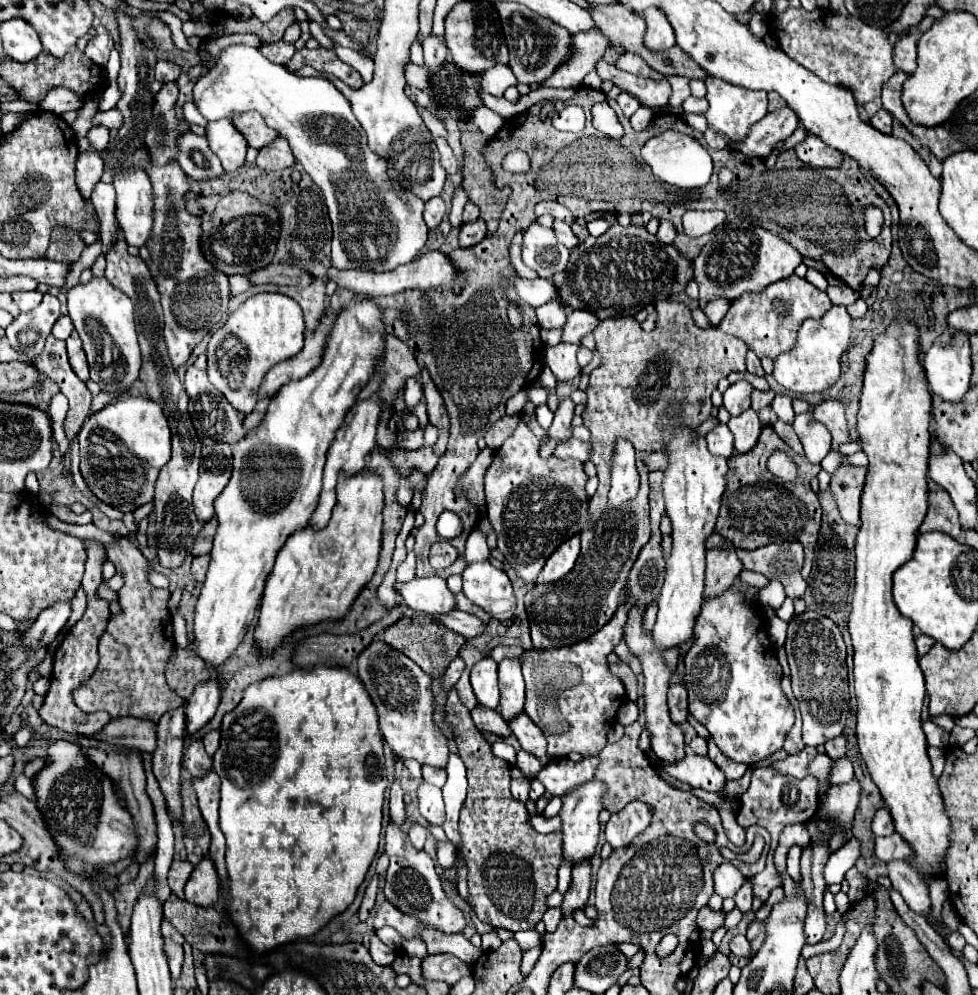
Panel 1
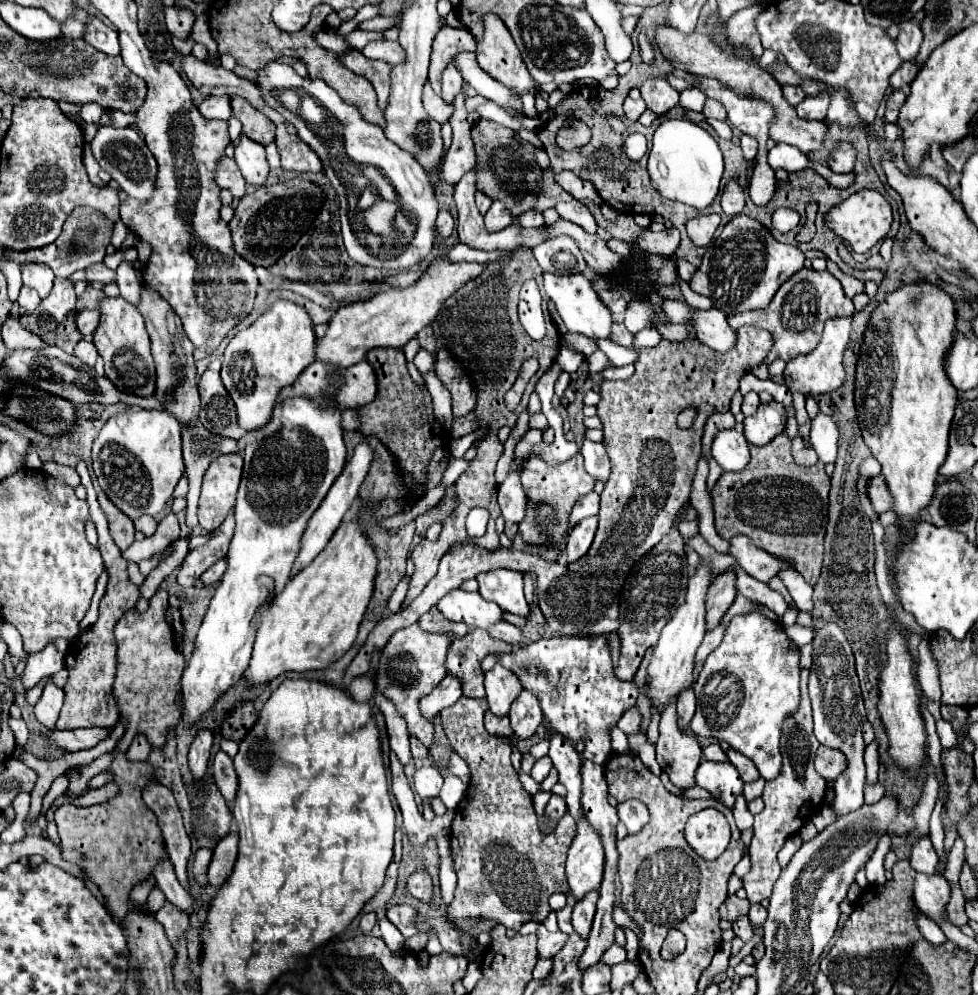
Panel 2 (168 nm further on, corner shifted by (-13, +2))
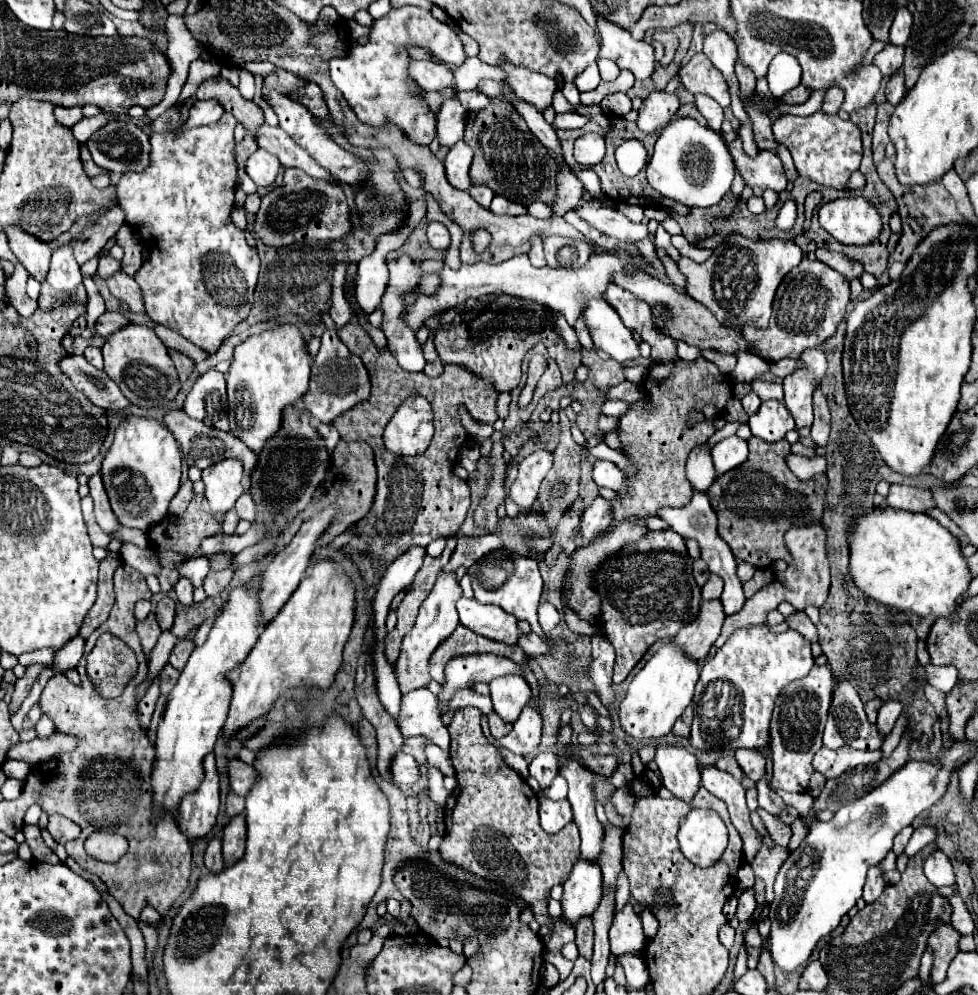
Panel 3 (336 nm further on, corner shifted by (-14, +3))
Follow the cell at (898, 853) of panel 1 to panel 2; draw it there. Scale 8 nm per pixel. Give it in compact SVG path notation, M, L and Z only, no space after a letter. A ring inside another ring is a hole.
M922 837L918 839L912 847L910 847L910 865L920 871L920 873L934 873L936 865L938 865L938 855L932 847L930 837Z

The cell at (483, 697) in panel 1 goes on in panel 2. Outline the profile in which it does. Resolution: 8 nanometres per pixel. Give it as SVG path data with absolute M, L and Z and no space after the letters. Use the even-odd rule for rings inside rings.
M500 663L486 671L484 687L490 711L494 715L508 715L512 701L522 691L522 683L518 681L518 677L510 673L510 669L504 669Z

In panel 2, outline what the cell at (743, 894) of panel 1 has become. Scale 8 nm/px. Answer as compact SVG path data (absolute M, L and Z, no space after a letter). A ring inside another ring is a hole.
M752 903L750 911L748 911L748 919L752 923L756 923L756 925L762 925L766 921L766 909L760 907L760 905L756 905L756 903Z

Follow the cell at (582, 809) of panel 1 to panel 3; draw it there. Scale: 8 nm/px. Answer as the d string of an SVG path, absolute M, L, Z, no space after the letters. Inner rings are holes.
M577 860L569 880L563 884L565 892L561 898L563 916L571 926L575 926L581 918L593 914L593 910L599 906L601 886L603 882L599 866Z

